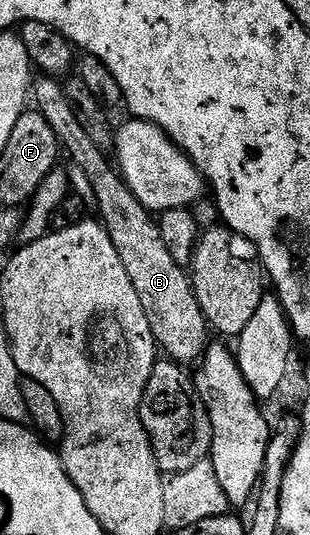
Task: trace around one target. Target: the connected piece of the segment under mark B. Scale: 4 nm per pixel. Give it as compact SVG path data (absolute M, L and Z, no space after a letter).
M35 78L32 83L32 99L38 102L35 103L37 111L46 118L48 125L52 125L61 150L70 154L69 162L79 166L88 177L96 193L97 216L106 228L108 237L112 237L112 245L116 245L116 253L120 261L124 261L124 269L136 288L136 294L140 296L140 305L144 305L144 317L148 317L155 344L161 350L162 347L166 350L167 360L179 365L197 364L211 342L212 331L196 301L194 285L187 268L176 265L164 246L157 218L148 208L140 205L140 201L136 201L107 152L92 145L80 121L76 121L74 110L66 97L65 86L57 78Z

